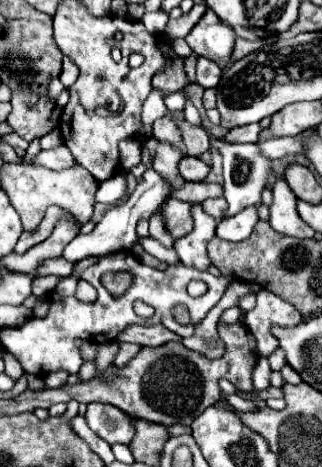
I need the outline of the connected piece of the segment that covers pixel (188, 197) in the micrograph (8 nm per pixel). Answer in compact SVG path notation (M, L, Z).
M185 182L179 190L173 192L173 198L197 204L207 198L219 198L223 196L223 188L219 184L207 184L207 182Z

